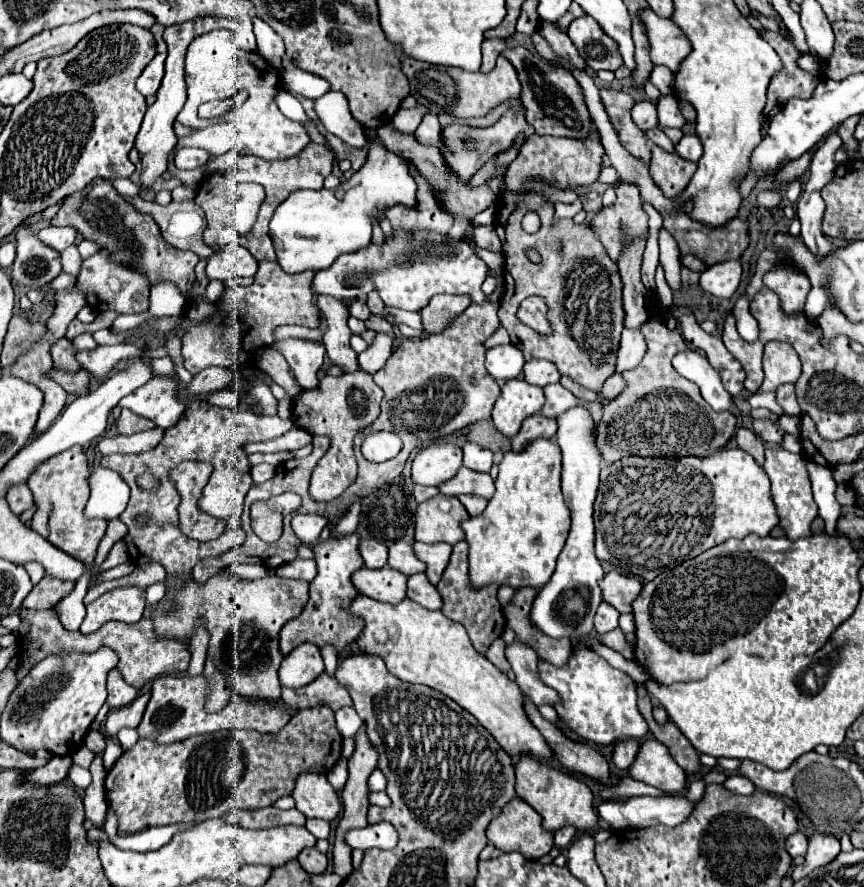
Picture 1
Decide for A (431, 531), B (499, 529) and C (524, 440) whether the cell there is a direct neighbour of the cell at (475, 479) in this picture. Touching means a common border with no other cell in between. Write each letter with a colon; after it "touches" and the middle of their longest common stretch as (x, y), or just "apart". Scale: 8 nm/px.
A: touches (449, 494)
B: touches (495, 490)
C: apart

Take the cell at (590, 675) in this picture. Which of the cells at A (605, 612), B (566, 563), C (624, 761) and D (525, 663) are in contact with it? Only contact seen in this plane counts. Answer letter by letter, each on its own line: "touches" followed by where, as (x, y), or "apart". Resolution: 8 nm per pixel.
A: apart
B: touches (605, 660)
C: touches (625, 739)
D: touches (547, 684)

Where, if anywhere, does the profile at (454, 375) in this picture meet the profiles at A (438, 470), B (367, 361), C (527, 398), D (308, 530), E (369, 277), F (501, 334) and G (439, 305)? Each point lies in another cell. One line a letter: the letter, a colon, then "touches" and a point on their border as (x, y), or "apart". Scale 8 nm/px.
A: touches (429, 443)
B: touches (384, 364)
C: touches (495, 400)
D: touches (316, 513)
E: touches (479, 303)
F: touches (488, 337)
G: touches (448, 322)

